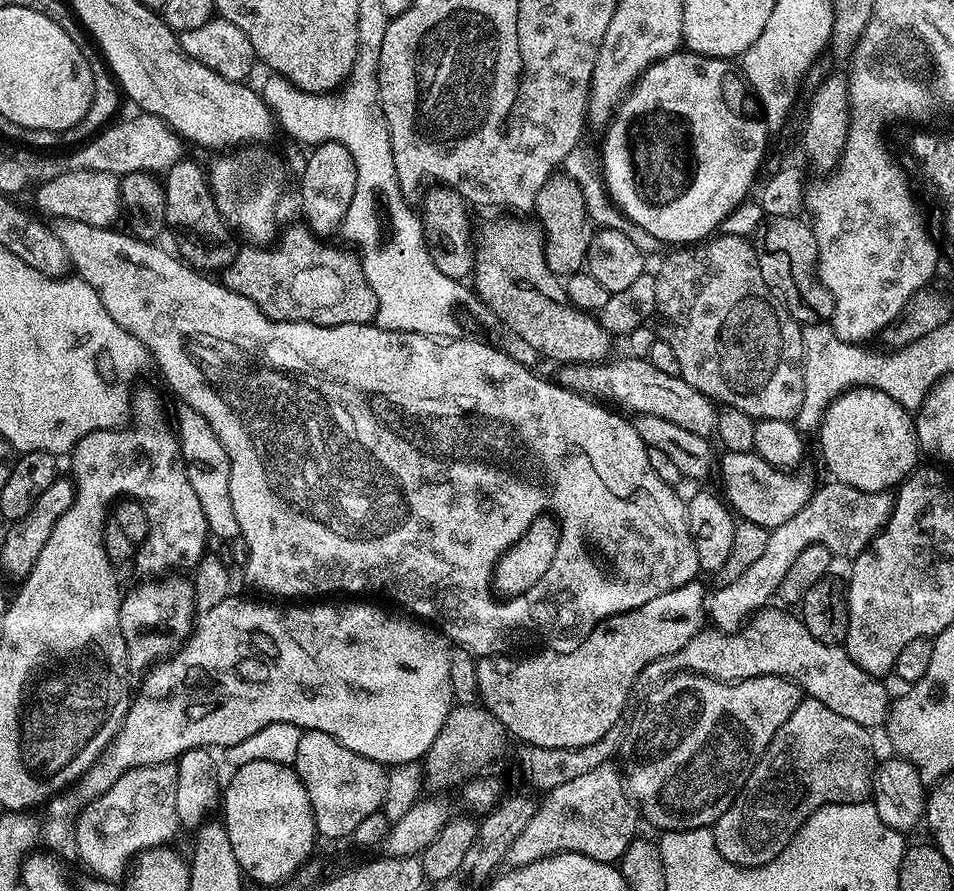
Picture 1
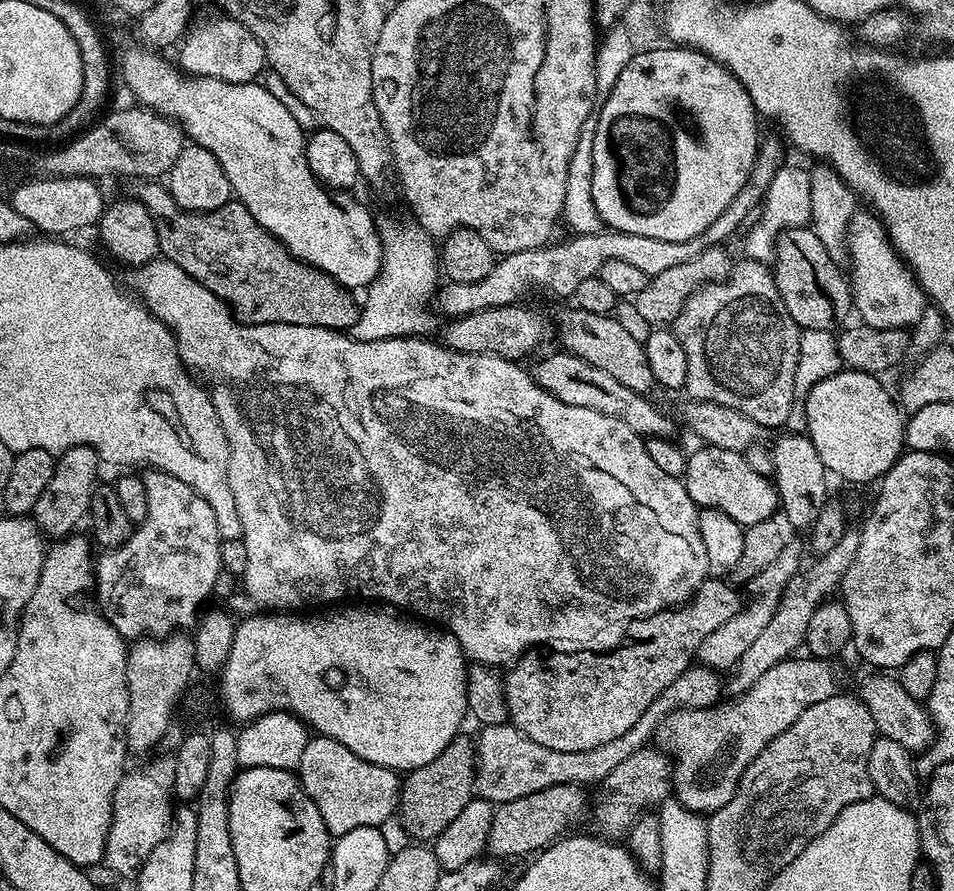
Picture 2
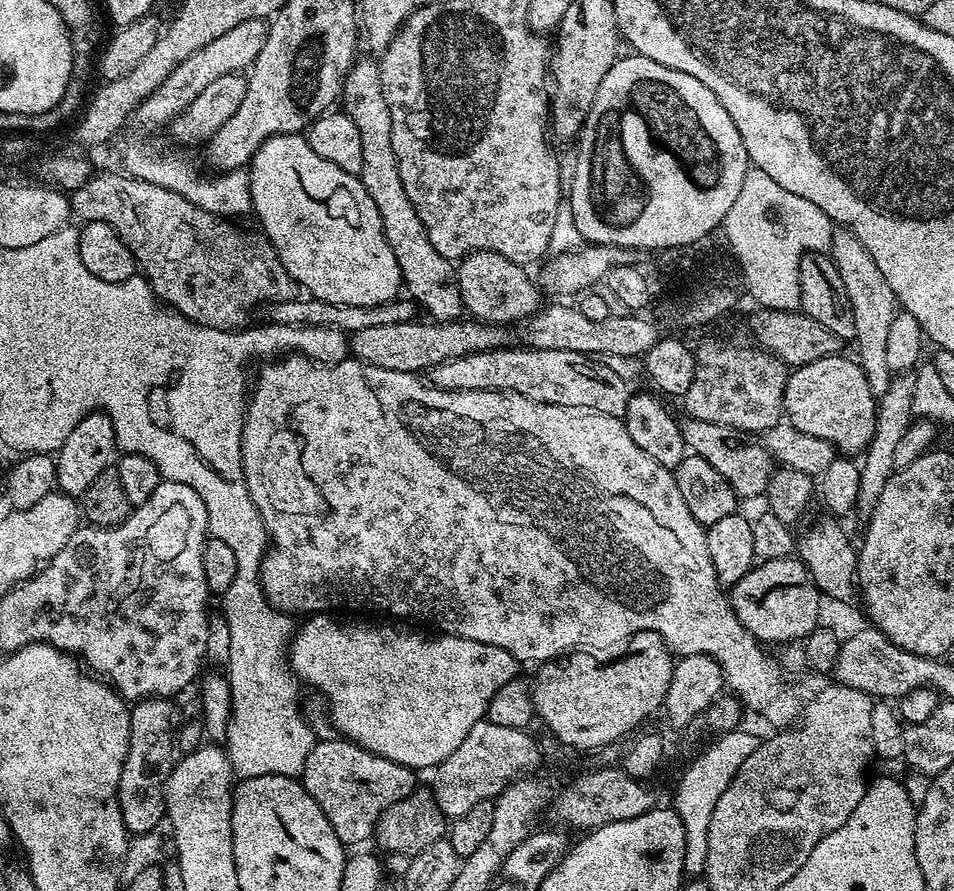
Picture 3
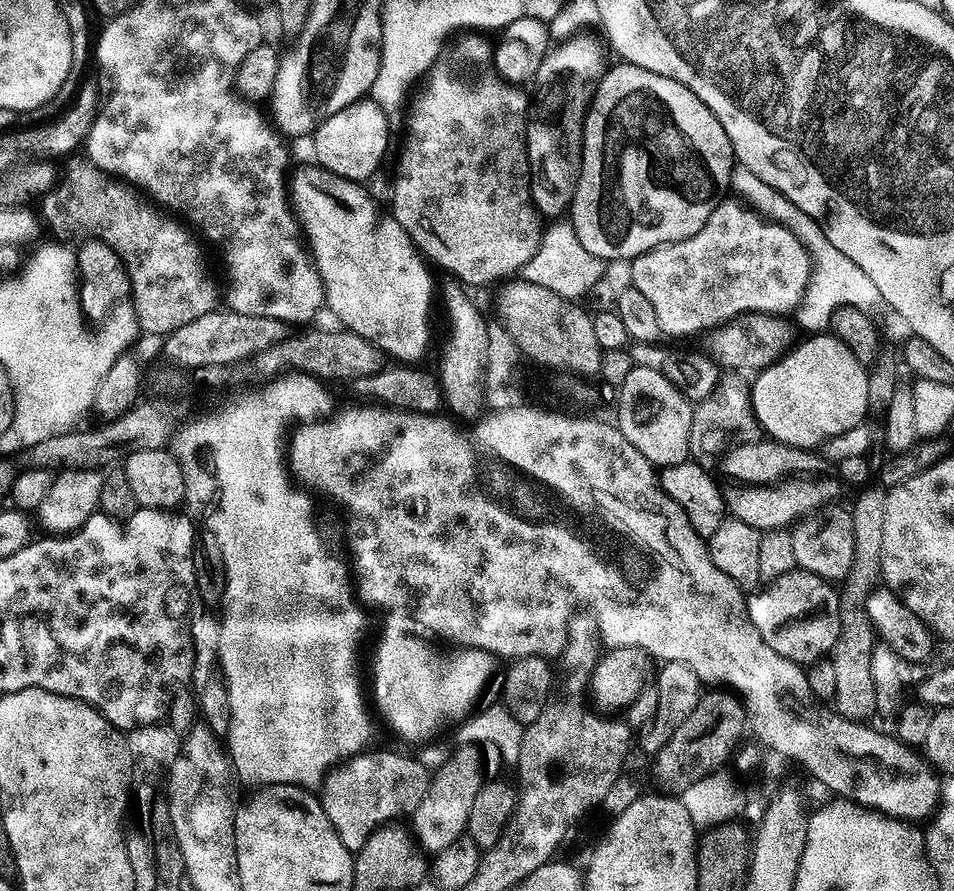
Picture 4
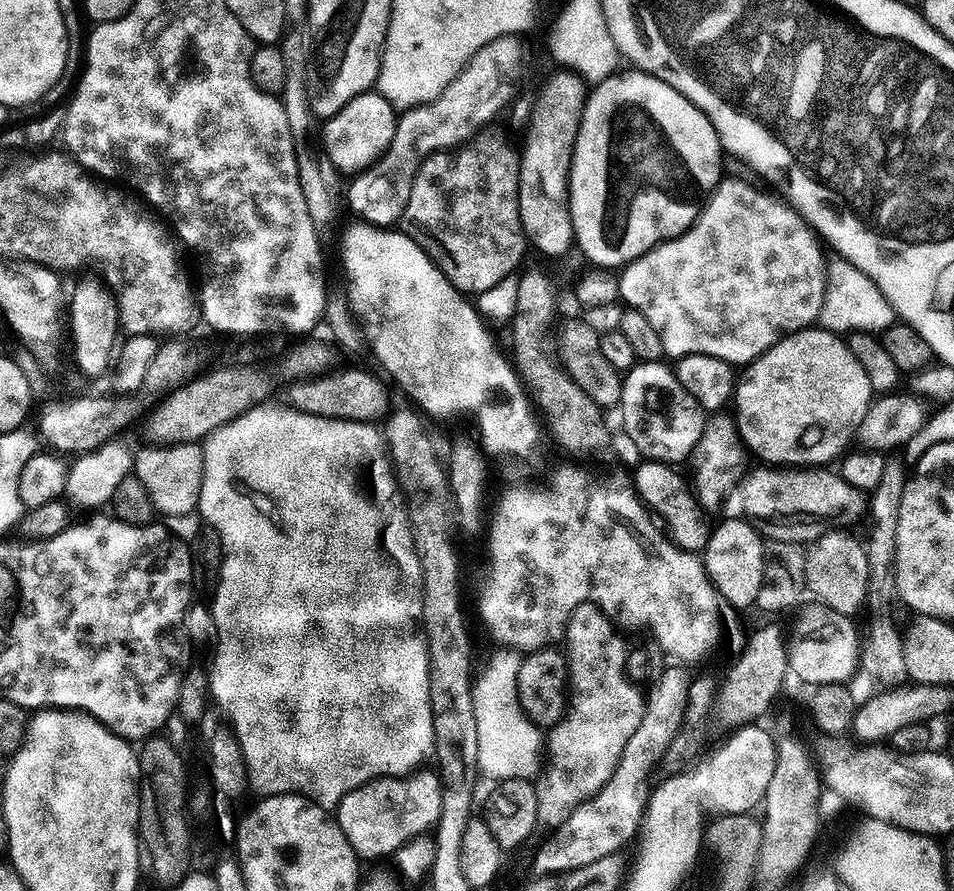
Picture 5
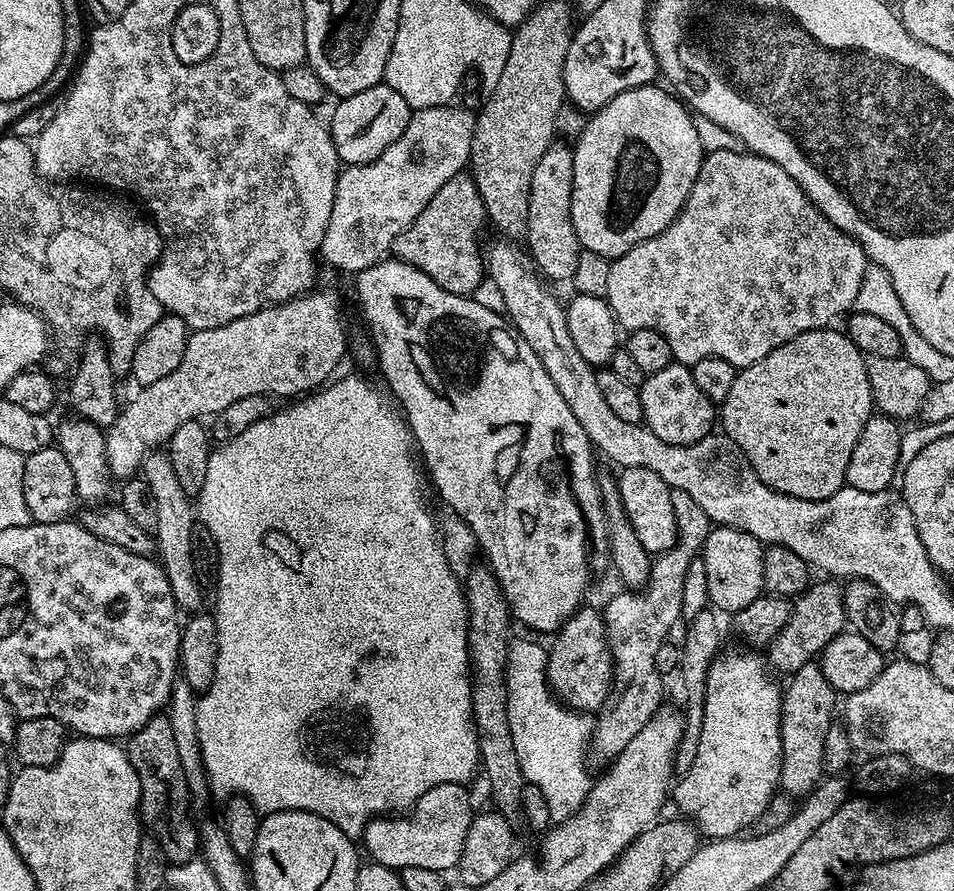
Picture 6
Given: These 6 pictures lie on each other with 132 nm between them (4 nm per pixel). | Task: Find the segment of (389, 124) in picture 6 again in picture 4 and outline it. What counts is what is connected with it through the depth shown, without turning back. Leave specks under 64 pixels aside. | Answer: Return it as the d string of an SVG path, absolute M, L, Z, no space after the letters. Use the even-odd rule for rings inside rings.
M371 98L355 100L350 106L330 114L321 124L317 124L310 136L312 152L316 155L315 163L347 180L368 182L368 179L380 168L384 155L388 152L390 129L386 114L378 110Z

